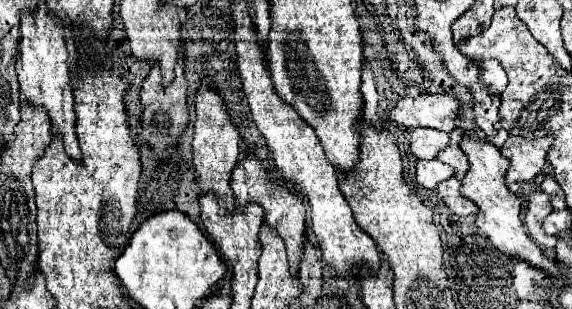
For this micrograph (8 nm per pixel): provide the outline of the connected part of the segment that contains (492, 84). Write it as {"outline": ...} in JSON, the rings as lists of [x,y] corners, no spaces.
{"outline":[[[486,59],[486,61],[474,61],[480,67],[480,79],[482,83],[490,89],[490,95],[502,95],[502,91],[508,85],[508,77],[506,71],[502,69],[502,65],[494,59]]]}

